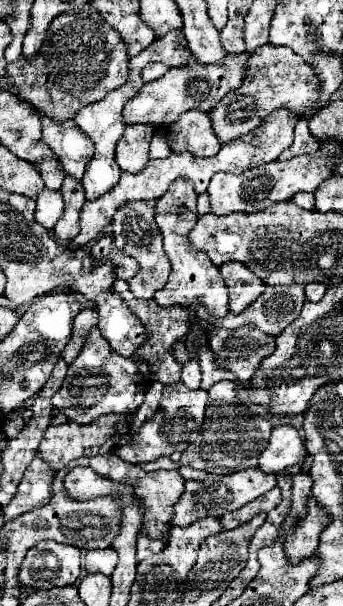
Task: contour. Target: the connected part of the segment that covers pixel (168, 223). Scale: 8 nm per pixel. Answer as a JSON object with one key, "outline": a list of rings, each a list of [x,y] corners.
{"outline":[[[177,179],[169,185],[169,191],[157,201],[155,205],[155,221],[159,225],[159,231],[163,235],[163,245],[165,253],[171,261],[171,275],[169,281],[163,289],[155,293],[155,301],[161,307],[171,307],[171,305],[193,305],[201,303],[205,305],[207,313],[215,319],[223,317],[229,311],[227,305],[227,289],[223,283],[223,277],[219,273],[219,267],[211,263],[207,253],[199,251],[195,245],[189,243],[189,231],[195,227],[199,215],[197,215],[197,193],[187,179]]]}

